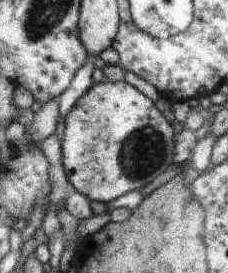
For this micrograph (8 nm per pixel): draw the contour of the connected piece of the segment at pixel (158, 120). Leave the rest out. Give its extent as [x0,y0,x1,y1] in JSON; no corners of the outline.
[62,81,178,204]

